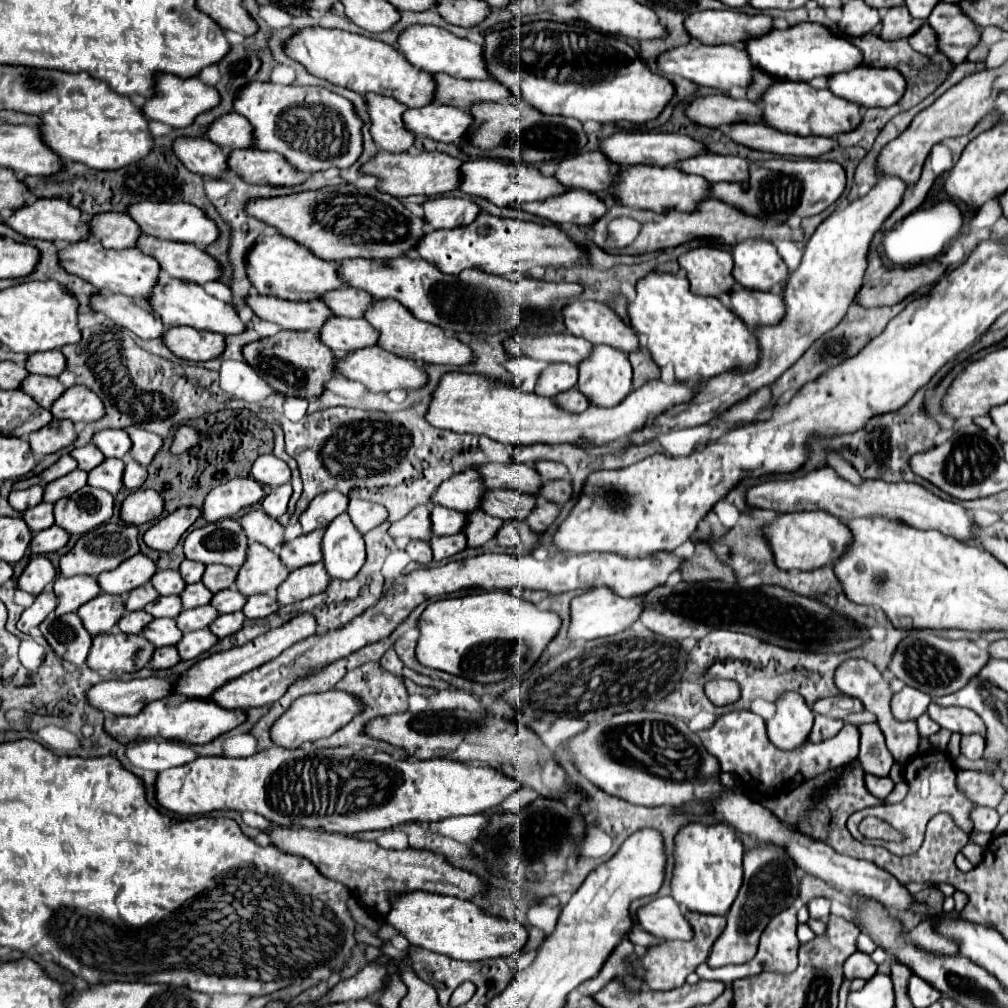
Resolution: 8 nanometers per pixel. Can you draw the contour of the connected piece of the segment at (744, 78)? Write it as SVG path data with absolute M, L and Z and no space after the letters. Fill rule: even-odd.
M688 42L680 48L670 48L658 56L658 68L664 74L678 74L698 86L710 86L716 90L730 90L732 86L746 88L750 82L750 58L742 48L734 48L730 44L718 44L718 46L704 46Z

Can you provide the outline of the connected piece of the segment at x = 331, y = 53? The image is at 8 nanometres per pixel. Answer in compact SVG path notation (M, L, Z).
M308 26L284 40L284 52L292 60L300 62L310 74L358 94L376 92L382 96L390 96L408 108L426 106L434 98L432 74L414 68L396 48L380 40L336 28Z

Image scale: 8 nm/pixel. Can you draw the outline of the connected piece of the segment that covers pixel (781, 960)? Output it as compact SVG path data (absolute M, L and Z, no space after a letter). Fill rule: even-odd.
M786 908L784 912L780 912L778 916L774 916L766 930L762 932L762 938L760 938L760 946L758 946L758 952L756 956L742 964L742 966L724 966L724 968L710 968L708 964L700 964L696 968L696 974L702 978L702 980L718 980L718 982L734 982L742 976L752 976L752 974L760 974L760 972L792 972L796 966L798 966L798 938L796 938L796 908Z

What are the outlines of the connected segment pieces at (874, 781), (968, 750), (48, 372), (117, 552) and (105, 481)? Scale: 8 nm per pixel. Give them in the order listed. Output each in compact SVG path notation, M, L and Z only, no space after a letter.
M866 774L864 784L866 784L868 792L880 800L886 798L894 788L894 782L890 778L878 778L878 776L870 776L870 774Z
M978 734L962 736L962 756L966 756L968 760L980 760L984 750L986 750L986 742L982 736Z
M60 350L50 352L34 352L26 360L26 370L30 374L42 374L42 376L58 376L66 368L66 358Z
M102 524L86 534L82 534L70 552L66 552L60 558L60 572L62 576L76 576L76 574L88 574L98 576L100 572L114 570L118 564L122 564L126 558L134 556L138 552L138 528L126 526L126 524Z
M106 458L102 464L88 472L88 484L104 488L110 494L118 494L118 490L122 488L122 472L124 462L120 458Z

